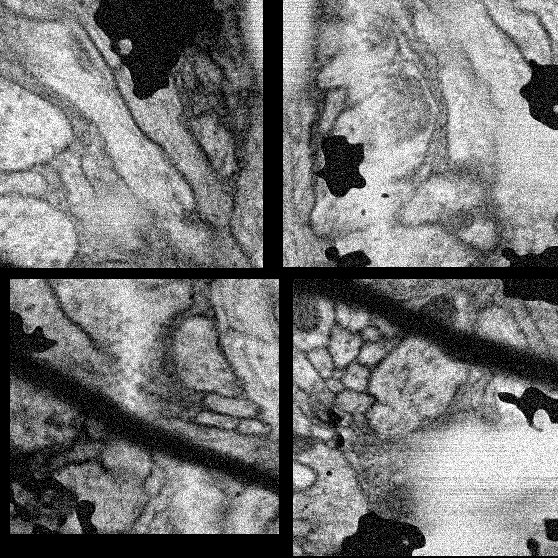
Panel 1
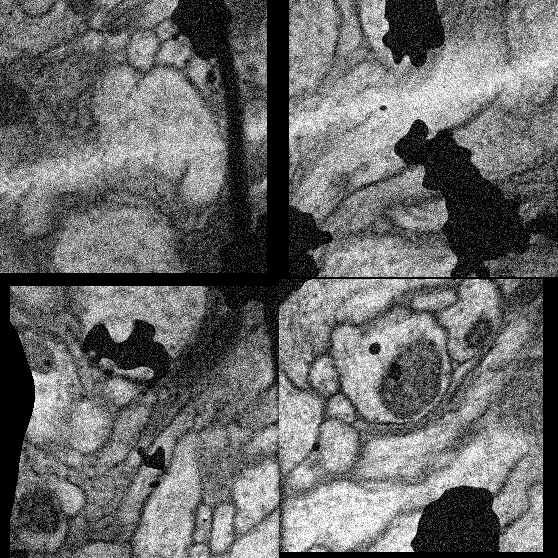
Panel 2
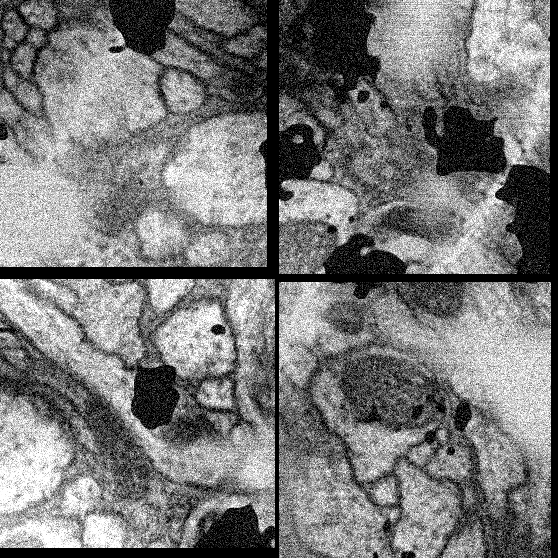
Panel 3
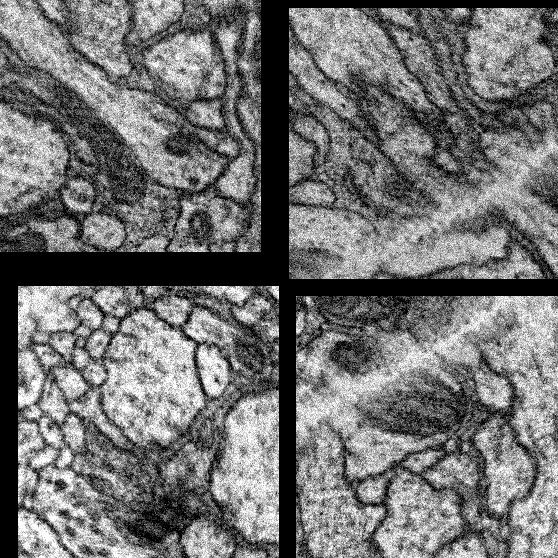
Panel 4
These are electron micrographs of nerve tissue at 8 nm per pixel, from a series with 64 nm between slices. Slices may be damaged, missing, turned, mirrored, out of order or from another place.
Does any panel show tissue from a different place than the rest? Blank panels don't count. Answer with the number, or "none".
none

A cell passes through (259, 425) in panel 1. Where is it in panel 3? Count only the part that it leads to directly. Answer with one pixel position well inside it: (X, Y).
(241, 437)

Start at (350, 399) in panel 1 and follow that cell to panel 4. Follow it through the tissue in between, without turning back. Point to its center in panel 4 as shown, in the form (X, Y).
(74, 387)

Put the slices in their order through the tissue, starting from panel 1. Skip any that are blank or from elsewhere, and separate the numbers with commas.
1, 2, 4, 3

